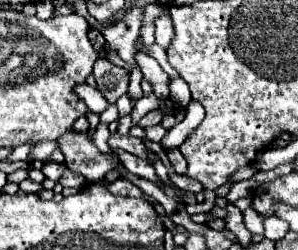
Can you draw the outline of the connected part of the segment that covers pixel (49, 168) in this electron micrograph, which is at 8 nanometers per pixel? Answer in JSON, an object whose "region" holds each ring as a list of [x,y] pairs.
{"region":[[[46,159],[46,161],[44,161],[44,167],[42,167],[44,175],[46,175],[48,179],[52,179],[52,181],[58,181],[58,179],[62,177],[64,169],[66,169],[64,163],[56,163],[56,161],[52,161],[52,159]]]}

